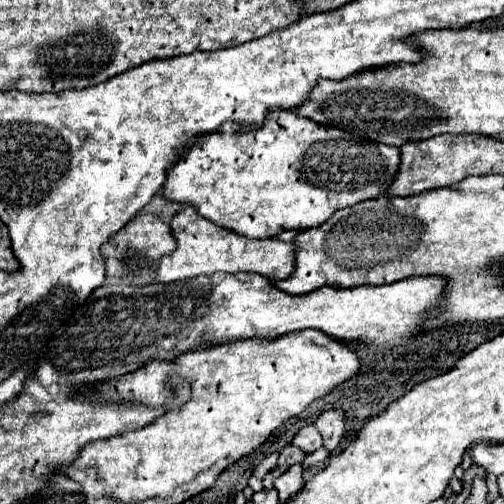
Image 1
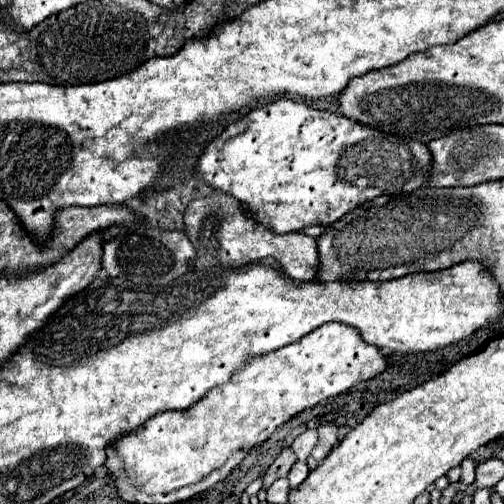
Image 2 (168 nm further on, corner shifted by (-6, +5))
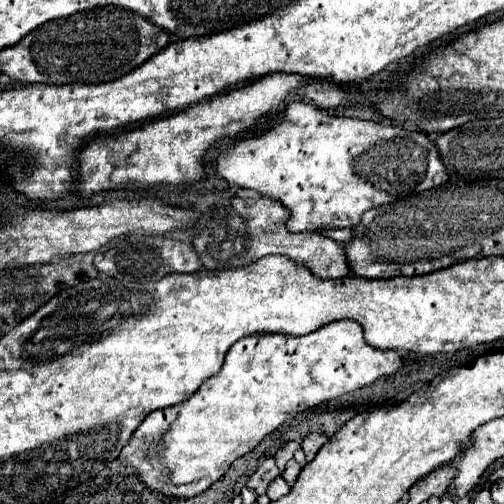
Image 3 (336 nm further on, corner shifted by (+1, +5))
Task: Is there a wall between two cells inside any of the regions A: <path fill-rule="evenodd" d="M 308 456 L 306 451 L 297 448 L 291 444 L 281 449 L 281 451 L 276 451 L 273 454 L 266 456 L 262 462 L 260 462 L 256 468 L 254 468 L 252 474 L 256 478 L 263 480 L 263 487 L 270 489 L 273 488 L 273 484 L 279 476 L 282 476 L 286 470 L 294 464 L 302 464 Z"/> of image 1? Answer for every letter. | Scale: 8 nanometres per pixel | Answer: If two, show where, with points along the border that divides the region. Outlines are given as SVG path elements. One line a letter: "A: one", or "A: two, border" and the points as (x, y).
A: two, border (281, 451), (278, 454), (277, 462), (263, 476), (263, 479)

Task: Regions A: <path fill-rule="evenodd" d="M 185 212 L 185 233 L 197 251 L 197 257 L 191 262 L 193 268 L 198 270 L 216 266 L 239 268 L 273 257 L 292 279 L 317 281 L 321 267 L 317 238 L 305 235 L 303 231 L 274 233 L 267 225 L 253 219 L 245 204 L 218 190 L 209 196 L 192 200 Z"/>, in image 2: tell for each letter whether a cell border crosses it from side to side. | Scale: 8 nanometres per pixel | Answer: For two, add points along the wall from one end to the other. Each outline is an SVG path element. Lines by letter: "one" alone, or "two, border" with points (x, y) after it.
A: one

